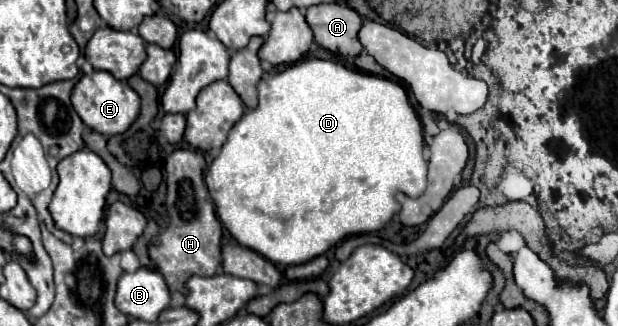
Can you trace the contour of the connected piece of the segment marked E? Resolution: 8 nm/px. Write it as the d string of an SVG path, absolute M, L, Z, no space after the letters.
M94 71L92 75L82 75L72 91L72 105L80 119L94 131L102 135L124 133L140 113L138 93L124 81L114 79L108 71Z

